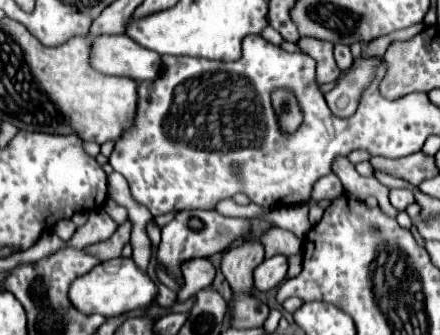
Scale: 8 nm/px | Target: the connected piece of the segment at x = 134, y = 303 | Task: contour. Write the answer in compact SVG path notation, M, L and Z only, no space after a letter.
M111 258L101 262L97 268L93 268L93 272L81 276L81 280L77 280L69 290L69 298L73 300L75 308L81 308L85 314L101 314L105 318L147 308L157 300L157 294L157 284L135 264L133 258Z

